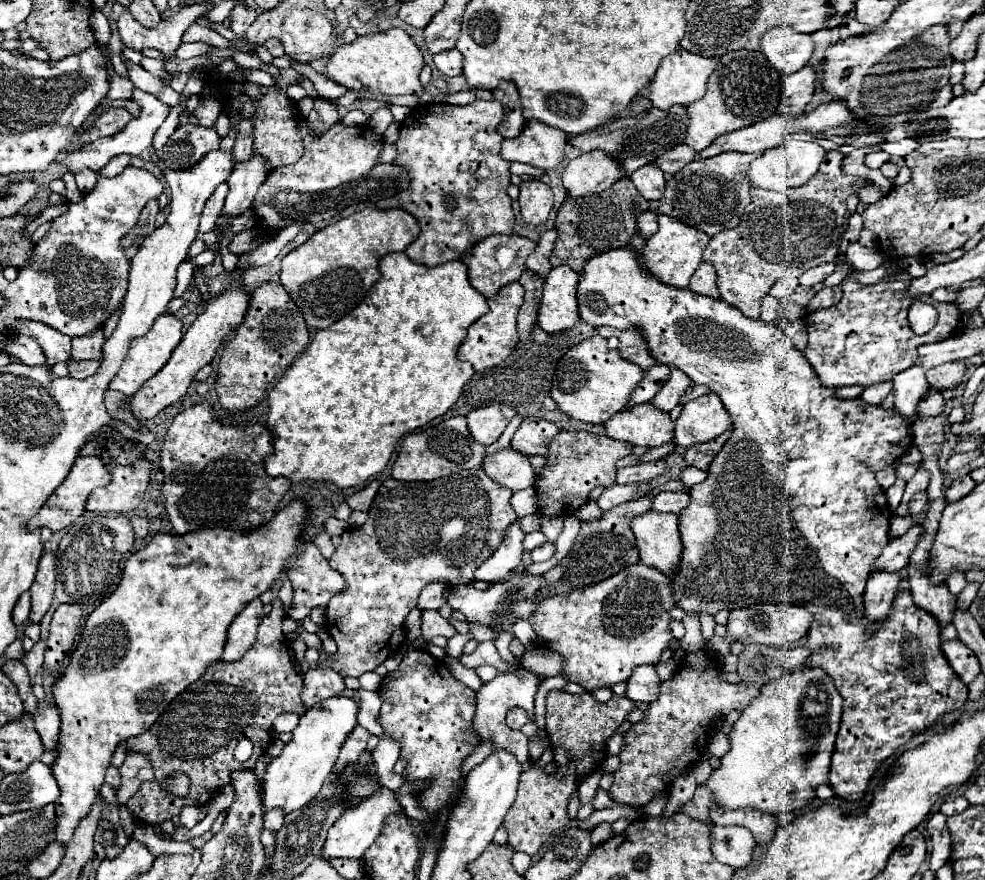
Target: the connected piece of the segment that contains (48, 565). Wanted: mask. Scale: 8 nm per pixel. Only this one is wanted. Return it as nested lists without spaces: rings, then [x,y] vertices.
[[[45,553],[39,561],[39,569],[35,575],[35,581],[29,589],[31,593],[31,623],[41,623],[43,615],[49,611],[51,601],[53,601],[53,593],[55,593],[55,555],[53,553]]]

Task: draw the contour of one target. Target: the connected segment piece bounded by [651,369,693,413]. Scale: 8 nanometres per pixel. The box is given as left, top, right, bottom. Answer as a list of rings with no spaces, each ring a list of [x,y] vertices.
[[[673,369],[671,371],[671,377],[669,381],[661,387],[661,391],[651,399],[651,405],[661,409],[661,411],[671,411],[679,401],[681,397],[685,395],[685,389],[691,387],[693,381],[689,377],[685,377],[685,373],[681,373],[679,369]]]

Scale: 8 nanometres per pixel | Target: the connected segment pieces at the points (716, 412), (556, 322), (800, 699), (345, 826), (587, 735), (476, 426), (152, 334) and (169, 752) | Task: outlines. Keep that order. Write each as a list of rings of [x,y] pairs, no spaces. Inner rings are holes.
[[[715,393],[701,395],[683,405],[675,421],[675,445],[691,447],[721,435],[731,427],[731,417]]]
[[[569,265],[553,267],[543,285],[543,297],[539,305],[539,327],[547,333],[559,333],[571,329],[581,321],[577,305],[579,275]]]
[[[797,667],[781,679],[763,685],[757,699],[753,699],[741,717],[733,723],[733,729],[727,735],[731,749],[721,757],[721,765],[713,769],[711,777],[705,781],[713,793],[715,805],[729,811],[749,807],[771,815],[805,807],[815,797],[815,787],[827,783],[833,743],[841,721],[841,701],[843,699],[837,693],[831,677],[821,669],[809,669],[803,673],[801,667]]]
[[[379,787],[377,793],[373,793],[371,797],[363,799],[359,805],[349,807],[329,829],[327,833],[327,841],[323,845],[323,857],[331,859],[331,857],[353,857],[353,859],[361,859],[365,855],[365,851],[373,845],[373,841],[379,837],[383,823],[389,815],[397,815],[403,813],[401,803],[397,801],[397,795],[401,795],[401,791],[391,791],[385,787]]]
[[[553,689],[547,693],[545,727],[551,741],[551,751],[555,755],[555,773],[547,775],[537,767],[521,773],[517,799],[503,821],[509,831],[509,843],[517,851],[535,855],[551,837],[551,833],[571,825],[571,817],[567,813],[571,795],[577,793],[581,779],[601,767],[605,761],[607,739],[617,733],[617,727],[625,723],[627,715],[635,709],[637,705],[633,701],[617,695],[613,695],[607,703],[599,703],[589,691],[573,695],[561,689]]]
[[[487,405],[473,409],[467,415],[467,427],[477,443],[491,445],[501,437],[501,433],[505,431],[513,417],[515,411],[509,409],[507,405]]]
[[[161,315],[161,317],[157,317],[153,327],[143,337],[137,337],[137,339],[131,341],[129,353],[127,353],[119,373],[115,375],[115,379],[109,383],[109,389],[117,389],[123,395],[131,397],[147,379],[151,379],[169,361],[171,351],[179,345],[181,337],[183,337],[183,323],[175,315]]]
[[[275,599],[273,611],[263,617],[257,631],[257,641],[243,655],[243,659],[233,663],[217,661],[209,665],[201,679],[197,679],[169,703],[151,729],[137,737],[125,739],[125,747],[147,755],[155,771],[155,781],[141,783],[135,797],[127,801],[127,809],[137,819],[151,825],[161,825],[173,815],[179,815],[181,807],[185,805],[209,803],[219,787],[229,785],[233,771],[255,769],[255,761],[273,741],[271,727],[277,715],[305,713],[301,703],[303,677],[295,669],[287,639],[281,631],[283,617],[285,613],[281,609],[281,601]],[[241,739],[249,739],[255,745],[253,757],[245,763],[239,763],[233,757],[233,749]],[[175,771],[183,771],[191,777],[189,797],[175,797],[161,787],[165,775]]]

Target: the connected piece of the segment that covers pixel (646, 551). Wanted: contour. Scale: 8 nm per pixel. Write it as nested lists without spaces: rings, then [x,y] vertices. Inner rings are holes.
[[[649,511],[641,517],[635,517],[631,529],[637,537],[641,561],[661,571],[669,579],[675,579],[683,557],[677,515]]]

